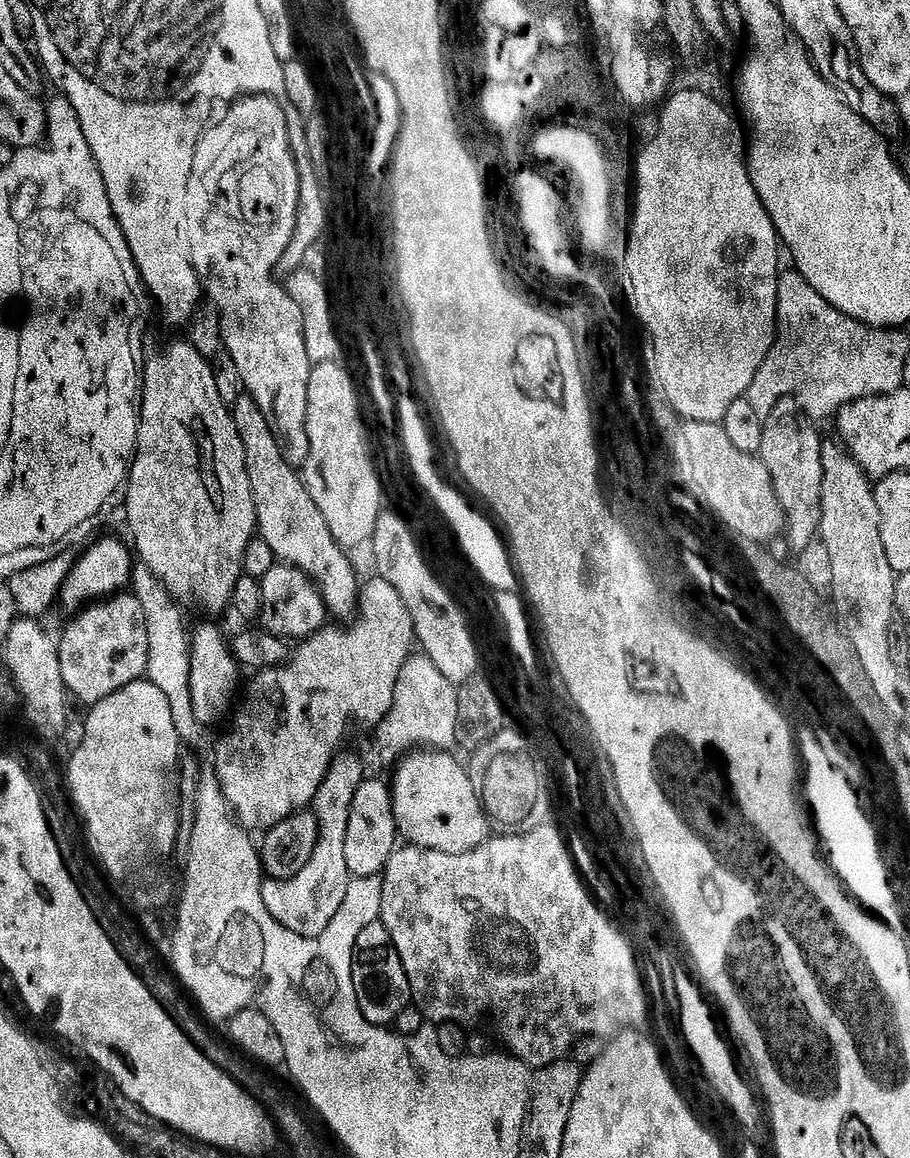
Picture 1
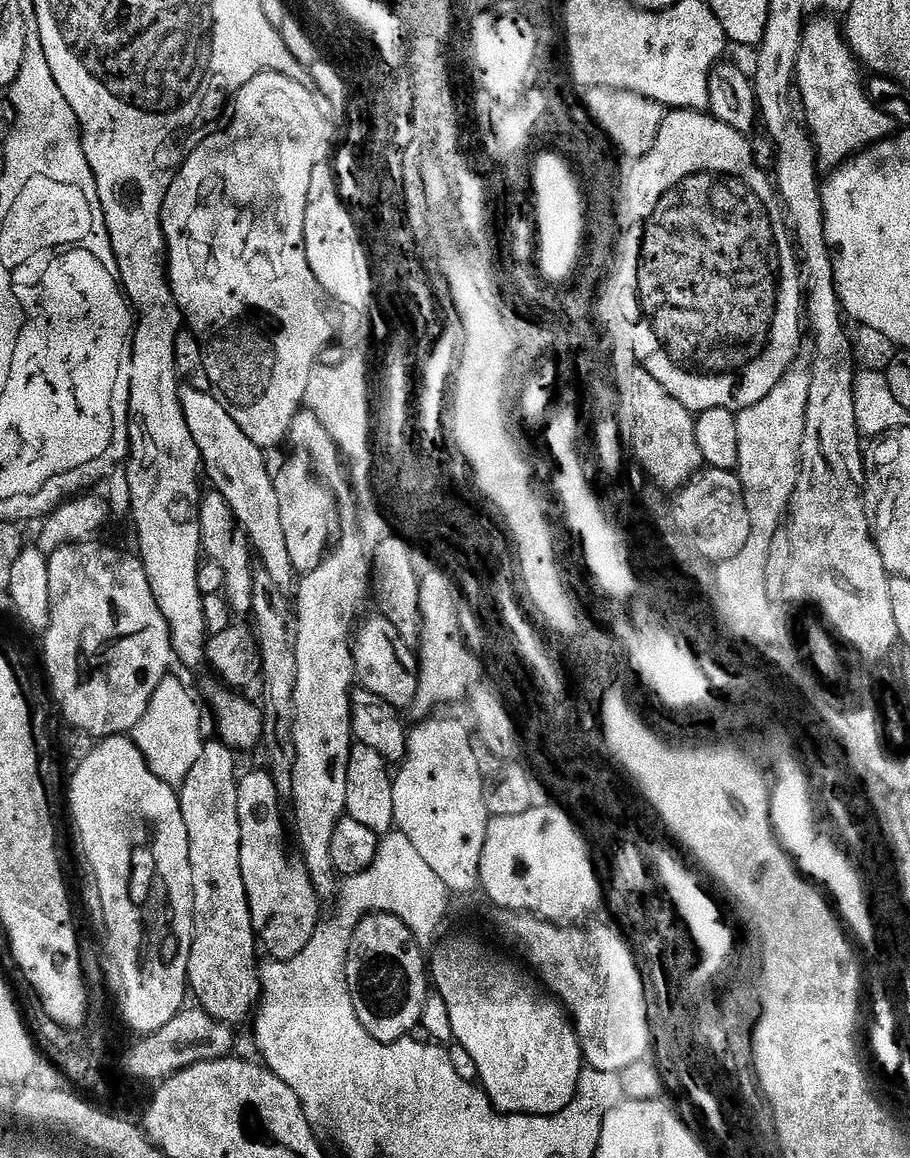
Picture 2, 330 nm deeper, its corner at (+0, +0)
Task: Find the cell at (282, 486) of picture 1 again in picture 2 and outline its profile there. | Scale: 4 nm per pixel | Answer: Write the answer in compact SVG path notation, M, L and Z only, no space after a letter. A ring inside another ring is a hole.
M373 614L365 615L359 621L354 632L352 657L356 663L356 679L359 687L370 690L370 694L378 694L378 698L384 698L397 710L404 710L411 705L418 690L418 656L413 649L402 642L398 630L390 626L386 617Z

